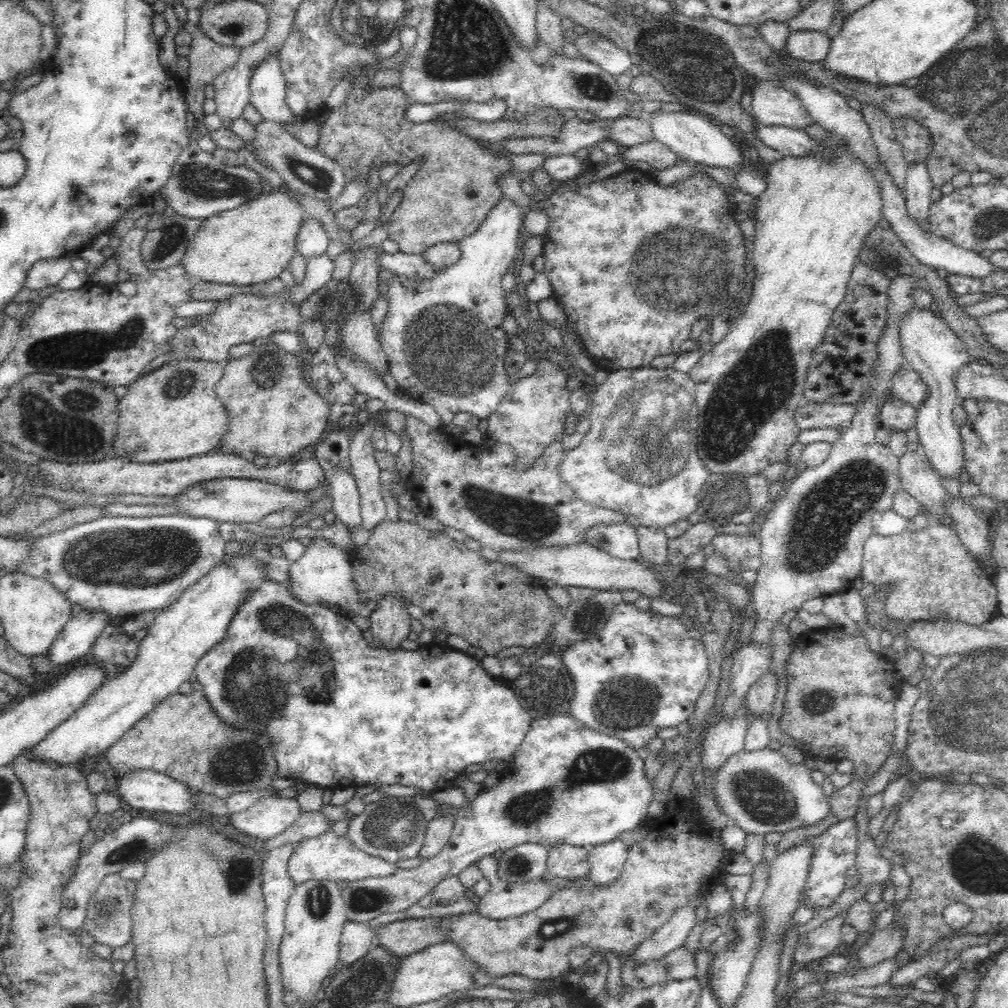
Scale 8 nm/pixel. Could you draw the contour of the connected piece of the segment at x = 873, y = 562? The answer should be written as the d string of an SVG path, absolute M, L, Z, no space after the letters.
M936 520L928 522L927 527L920 532L911 531L910 528L903 530L900 534L894 536L880 536L872 533L870 538L867 538L863 546L863 560L862 560L862 574L861 579L864 584L874 584L877 588L884 585L894 585L894 590L890 590L888 600L886 600L886 613L890 618L904 619L906 621L926 621L926 620L948 620L949 622L962 622L972 626L980 626L994 618L999 611L999 602L997 600L997 590L992 586L991 577L983 570L980 563L968 552L968 549L963 545L959 535L951 524L939 523Z

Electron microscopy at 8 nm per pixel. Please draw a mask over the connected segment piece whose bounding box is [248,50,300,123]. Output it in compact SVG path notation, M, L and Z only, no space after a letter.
M279 50L266 54L248 78L249 104L256 108L262 119L274 123L288 123L300 119L285 104L286 79L283 75Z

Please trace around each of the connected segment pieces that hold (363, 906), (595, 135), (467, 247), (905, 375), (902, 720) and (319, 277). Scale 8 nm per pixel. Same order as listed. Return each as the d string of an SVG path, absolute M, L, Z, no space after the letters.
M564 712L560 715L552 715L547 718L534 719L531 722L530 731L526 733L526 738L524 738L522 744L518 746L513 755L514 762L505 765L501 769L500 780L496 786L492 788L485 786L478 796L476 796L476 799L469 804L469 807L459 807L455 810L456 819L450 838L448 838L448 842L446 842L439 854L436 854L433 858L422 861L416 868L397 869L396 872L392 872L392 874L388 874L388 876L376 876L362 880L354 880L349 882L346 888L341 889L341 896L345 902L347 920L360 923L369 922L377 916L380 916L380 914L406 910L406 908L410 908L412 904L418 903L418 900L425 894L428 894L441 880L460 874L462 870L472 863L476 863L480 858L494 854L498 848L500 848L500 850L508 850L508 848L512 848L512 846L518 846L518 844L524 844L526 842L541 844L548 848L556 846L556 844L567 842L574 846L584 847L588 851L592 846L596 846L596 844L610 842L610 840L620 837L622 832L626 830L632 830L636 826L644 825L647 820L648 802L652 800L652 791L650 791L650 779L647 774L644 775L644 760L640 759L640 756L636 753L636 748L631 747L621 738L608 736L603 732L596 732L596 730L590 729L590 727L584 725L584 723L576 721L568 712Z
M575 117L565 122L558 137L513 137L498 144L515 155L543 154L548 159L562 154L574 154L581 148L606 140L614 122L616 119L595 117L592 121L586 121Z
M502 192L498 204L488 212L476 233L457 243L461 257L456 264L439 269L433 279L415 281L396 275L388 280L388 311L381 324L380 340L388 357L389 373L399 392L433 406L443 424L451 422L458 412L486 418L498 408L509 389L510 376L503 360L509 350L509 334L502 329L504 317L508 314L502 277L520 254L518 236L523 224L522 209Z
M906 364L894 374L889 386L888 395L899 398L913 407L918 406L926 398L926 384L920 376L908 368Z
M904 681L904 686L900 690L900 696L896 700L896 712L894 712L894 716L896 716L894 740L896 742L894 742L892 747L893 752L898 752L898 754L902 755L904 748L907 747L906 736L909 733L908 727L911 722L911 711L920 697L920 691Z
M326 253L309 258L306 261L307 266L303 281L293 288L290 296L290 301L297 305L306 296L310 296L318 288L322 288L330 280L334 268L334 259L330 259Z

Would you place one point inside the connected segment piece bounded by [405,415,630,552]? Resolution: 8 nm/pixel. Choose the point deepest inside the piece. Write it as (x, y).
(480, 491)

